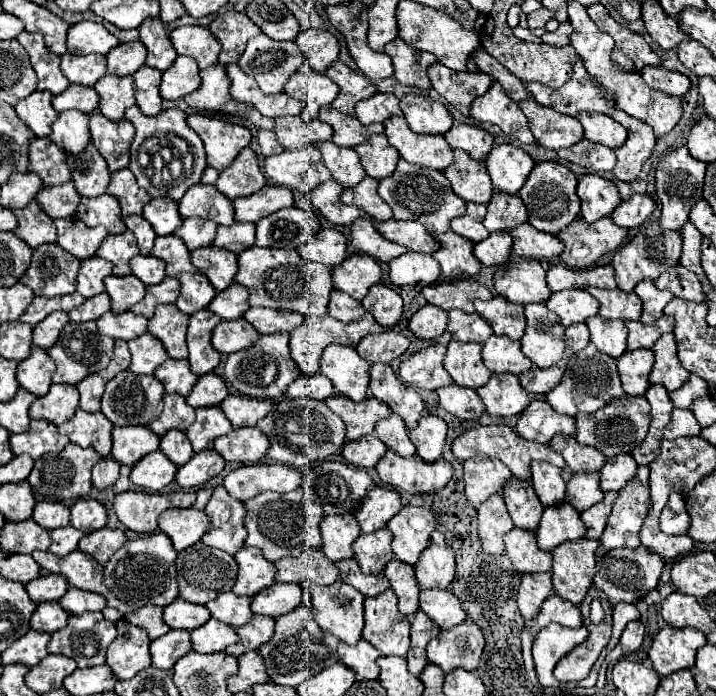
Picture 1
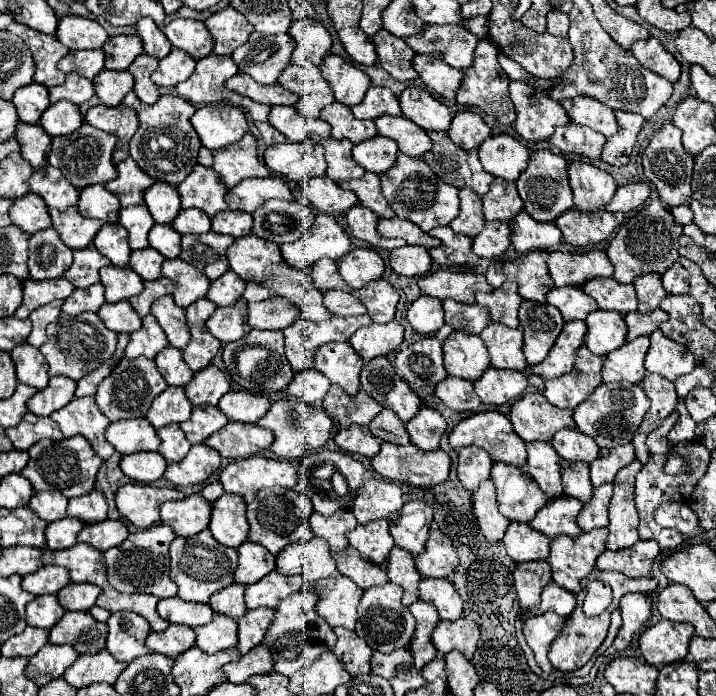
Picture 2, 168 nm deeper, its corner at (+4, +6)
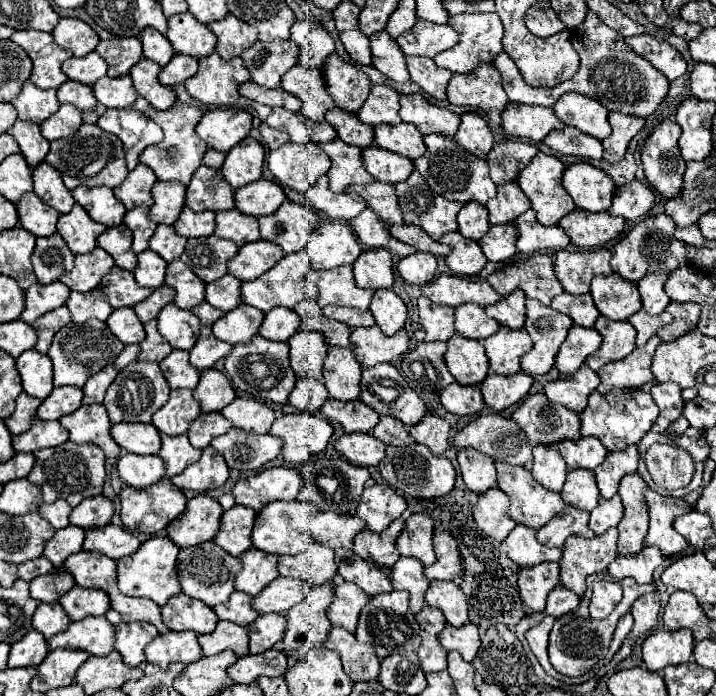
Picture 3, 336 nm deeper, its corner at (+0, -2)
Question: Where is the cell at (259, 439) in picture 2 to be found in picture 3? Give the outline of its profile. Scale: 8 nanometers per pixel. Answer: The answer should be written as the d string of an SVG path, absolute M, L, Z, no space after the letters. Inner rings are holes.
M239 428L215 438L211 446L221 452L229 468L241 472L255 472L273 460L283 448L283 440L271 434L251 434Z

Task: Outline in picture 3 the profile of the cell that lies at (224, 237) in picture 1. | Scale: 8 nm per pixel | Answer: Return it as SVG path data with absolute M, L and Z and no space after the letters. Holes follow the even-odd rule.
M225 210L217 214L215 236L243 246L247 242L259 240L259 224L253 216L243 216L239 210Z

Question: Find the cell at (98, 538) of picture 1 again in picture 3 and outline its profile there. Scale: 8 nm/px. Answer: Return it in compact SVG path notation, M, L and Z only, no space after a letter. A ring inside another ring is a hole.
M107 524L103 528L93 528L87 530L85 534L85 544L83 550L93 550L93 552L101 552L113 560L121 558L121 556L129 556L139 548L139 540L137 536L129 534L127 530L123 530L121 526L113 526Z

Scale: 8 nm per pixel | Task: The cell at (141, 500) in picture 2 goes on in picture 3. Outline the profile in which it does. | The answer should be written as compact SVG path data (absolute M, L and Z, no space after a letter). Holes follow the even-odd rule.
M165 478L163 482L157 482L145 490L137 490L137 488L123 488L121 494L121 522L125 528L129 528L131 532L143 532L143 534L157 534L159 530L163 530L171 520L175 520L179 514L183 514L185 510L185 496L179 488L175 488L169 478Z

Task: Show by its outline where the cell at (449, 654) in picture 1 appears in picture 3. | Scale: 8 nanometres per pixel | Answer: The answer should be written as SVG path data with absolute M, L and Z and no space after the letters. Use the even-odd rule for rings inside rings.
M465 624L461 628L453 628L453 626L445 626L439 634L439 642L441 646L451 652L457 650L465 662L473 662L473 658L477 656L477 650L481 646L479 642L479 632L475 624Z

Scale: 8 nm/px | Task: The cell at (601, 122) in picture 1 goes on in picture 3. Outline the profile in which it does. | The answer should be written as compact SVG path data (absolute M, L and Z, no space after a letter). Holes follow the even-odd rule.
M569 92L555 102L553 110L565 124L579 128L593 138L605 140L611 134L611 124L607 120L609 112L593 98Z

